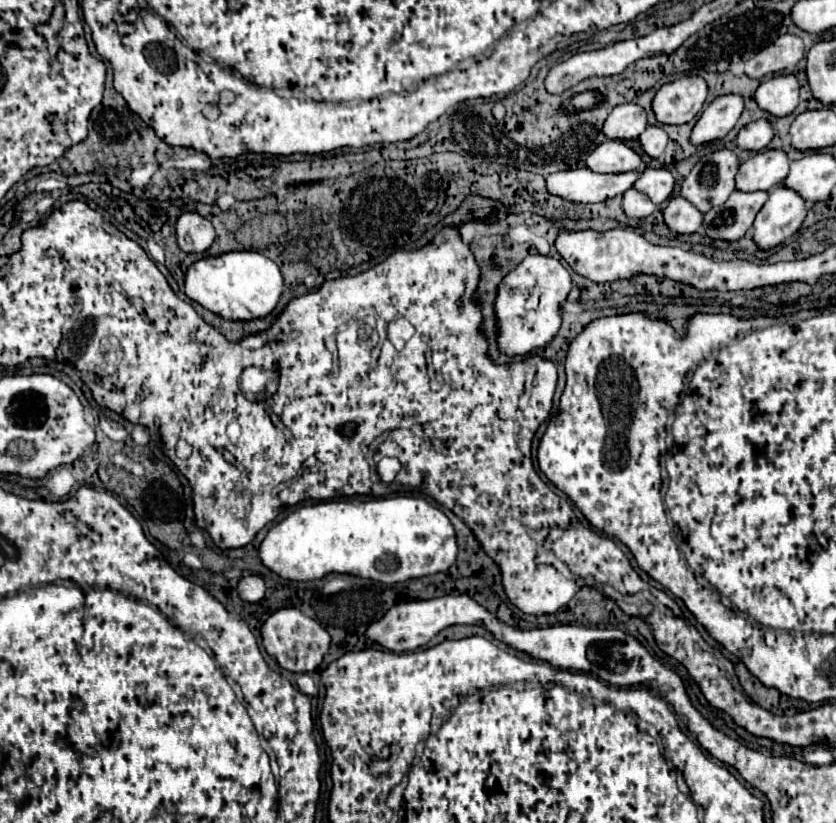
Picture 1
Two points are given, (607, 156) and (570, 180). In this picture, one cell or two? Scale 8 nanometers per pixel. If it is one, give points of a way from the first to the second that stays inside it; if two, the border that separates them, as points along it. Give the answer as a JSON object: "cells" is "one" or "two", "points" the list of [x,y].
{"cells":"two","points":[[586,166],[588,169],[590,169],[590,171],[601,174],[620,174],[630,171],[641,170]]}

